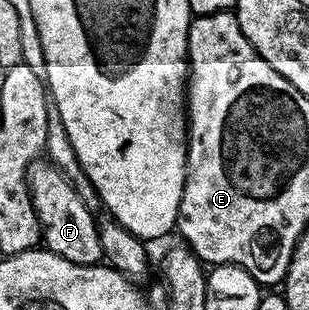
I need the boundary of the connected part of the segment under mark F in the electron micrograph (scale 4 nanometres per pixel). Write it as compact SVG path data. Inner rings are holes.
M38 160L29 166L29 194L41 225L44 249L71 260L71 264L95 266L102 261L103 244L99 244L98 219L93 218L90 203L84 202L73 184L48 160Z

